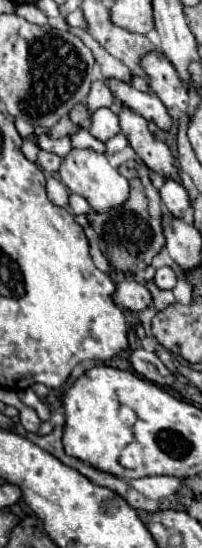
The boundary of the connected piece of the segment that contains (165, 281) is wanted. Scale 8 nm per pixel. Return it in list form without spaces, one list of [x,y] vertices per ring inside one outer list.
[[[171,266],[159,268],[157,274],[155,274],[155,278],[153,278],[153,282],[155,282],[157,288],[161,288],[161,290],[171,290],[171,288],[175,288],[175,284],[177,284],[177,272],[175,272],[175,268],[171,268]]]

